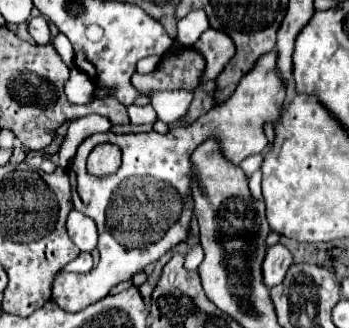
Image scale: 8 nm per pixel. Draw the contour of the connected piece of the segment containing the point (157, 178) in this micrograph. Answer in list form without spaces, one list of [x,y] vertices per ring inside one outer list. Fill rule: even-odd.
[[[271,51],[257,59],[255,67],[243,75],[239,87],[225,103],[207,111],[193,123],[171,127],[165,135],[157,131],[137,135],[117,135],[109,131],[95,133],[85,139],[85,143],[77,147],[67,173],[73,189],[73,207],[97,223],[101,261],[83,275],[59,273],[53,283],[53,299],[57,305],[65,311],[81,311],[83,307],[103,299],[117,283],[131,281],[149,263],[155,263],[175,245],[189,241],[189,223],[193,219],[193,205],[187,205],[193,183],[191,153],[207,139],[217,139],[221,153],[233,165],[239,165],[249,155],[261,153],[267,147],[265,125],[277,121],[285,95],[285,81],[277,75],[277,51]],[[99,143],[121,147],[123,163],[119,173],[101,179],[87,173],[85,161]]]

